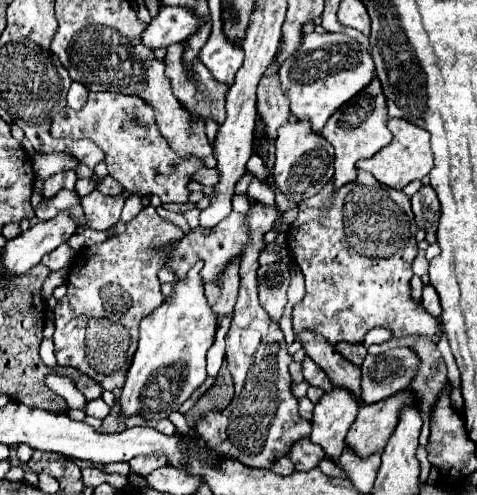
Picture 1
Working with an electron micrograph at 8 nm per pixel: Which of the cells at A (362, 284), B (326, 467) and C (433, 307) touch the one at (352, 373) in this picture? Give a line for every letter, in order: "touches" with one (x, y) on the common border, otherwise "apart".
A: touches (317, 334)
B: apart
C: apart

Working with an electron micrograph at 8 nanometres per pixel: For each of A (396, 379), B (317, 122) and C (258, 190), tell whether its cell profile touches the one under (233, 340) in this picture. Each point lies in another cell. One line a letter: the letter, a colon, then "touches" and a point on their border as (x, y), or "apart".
A: apart
B: apart
C: touches (264, 204)

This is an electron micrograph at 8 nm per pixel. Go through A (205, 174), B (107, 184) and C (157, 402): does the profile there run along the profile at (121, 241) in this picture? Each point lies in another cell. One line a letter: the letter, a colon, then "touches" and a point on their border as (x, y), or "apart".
A: apart
B: apart
C: touches (137, 342)

